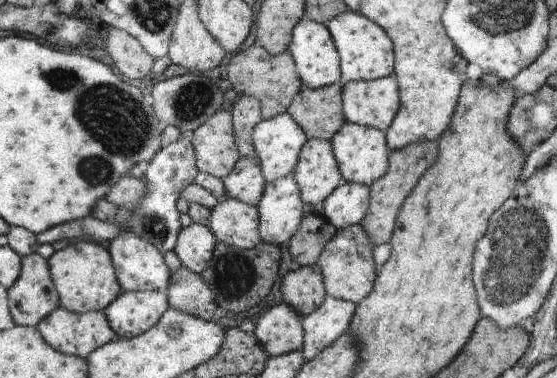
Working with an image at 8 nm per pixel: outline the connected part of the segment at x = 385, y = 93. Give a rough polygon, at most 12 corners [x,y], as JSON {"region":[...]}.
{"region":[[396,76],[344,82],[346,122],[386,132]]}

